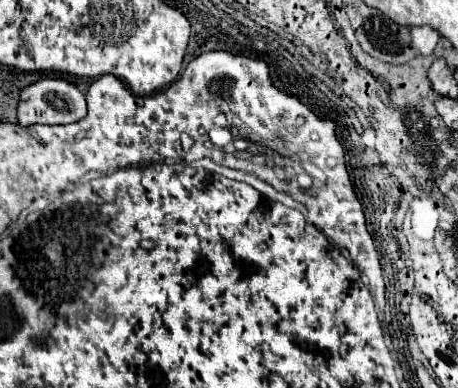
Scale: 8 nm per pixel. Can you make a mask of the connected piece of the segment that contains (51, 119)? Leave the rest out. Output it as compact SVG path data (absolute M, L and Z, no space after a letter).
M41 79L21 91L19 107L19 125L29 127L29 125L65 125L65 123L77 123L87 115L87 103L85 95L69 81L65 79Z

